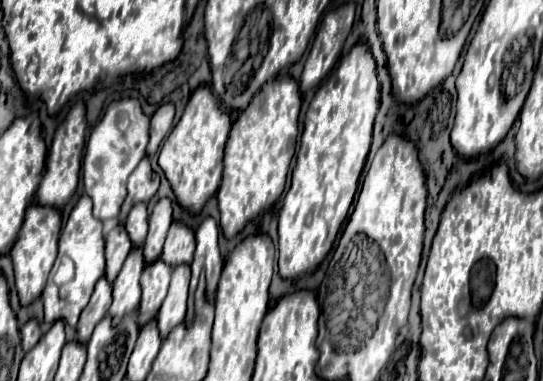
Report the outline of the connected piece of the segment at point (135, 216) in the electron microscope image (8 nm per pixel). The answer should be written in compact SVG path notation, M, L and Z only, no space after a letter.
M136 204L126 220L126 232L134 244L134 248L142 246L148 234L148 212L146 212L146 204Z

